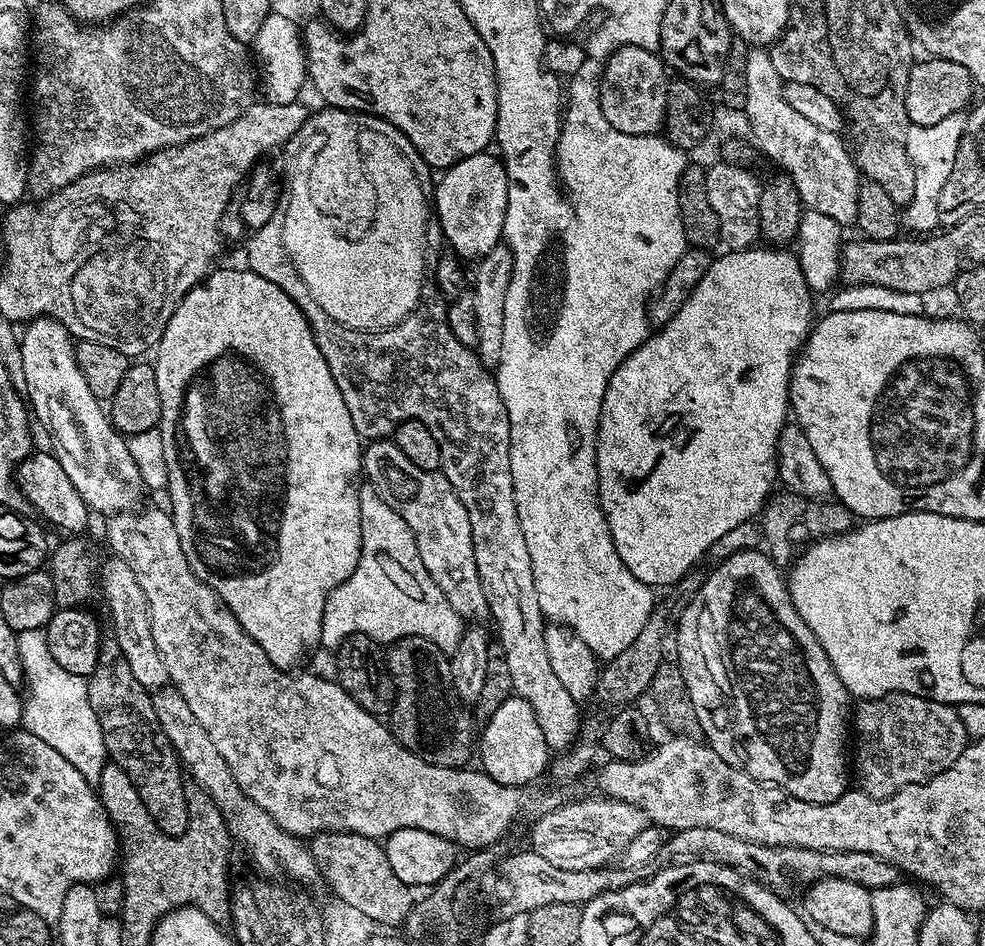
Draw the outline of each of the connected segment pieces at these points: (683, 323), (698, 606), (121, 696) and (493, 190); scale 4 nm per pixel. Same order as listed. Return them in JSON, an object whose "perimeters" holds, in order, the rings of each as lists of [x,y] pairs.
{"perimeters":[[[[753,246],[728,250],[725,253],[725,256],[717,255],[713,259],[710,270],[702,274],[702,282],[698,282],[690,298],[686,298],[686,306],[682,306],[682,310],[678,310],[678,314],[674,314],[670,322],[655,329],[644,344],[638,346],[638,350],[631,352],[622,362],[622,366],[618,366],[618,370],[614,370],[606,386],[606,394],[602,398],[596,435],[600,505],[610,526],[618,558],[626,562],[626,570],[630,570],[634,578],[649,586],[657,586],[656,584],[675,586],[697,567],[695,564],[711,548],[713,551],[719,545],[722,534],[729,533],[742,523],[755,521],[761,515],[773,491],[772,483],[775,485],[778,480],[776,447],[781,430],[790,420],[788,386],[792,382],[792,365],[796,363],[800,349],[808,341],[808,333],[812,331],[814,323],[814,315],[812,316],[814,293],[808,288],[802,266],[791,251],[771,246]]],[[[755,548],[746,549],[744,552],[734,553],[728,559],[721,559],[720,565],[713,570],[712,573],[703,577],[700,589],[693,594],[690,601],[681,614],[678,623],[674,628],[674,638],[676,634],[676,656],[680,669],[682,670],[682,678],[686,678],[686,690],[690,690],[690,702],[694,702],[694,711],[698,714],[698,722],[702,722],[702,730],[704,731],[703,739],[708,747],[714,749],[718,754],[718,758],[722,758],[722,762],[726,762],[730,766],[734,766],[738,770],[742,770],[746,774],[750,774],[750,778],[755,780],[763,780],[765,784],[773,784],[775,788],[780,788],[784,792],[789,792],[794,798],[802,798],[802,802],[814,802],[815,804],[829,804],[834,802],[843,792],[849,791],[848,776],[850,780],[850,697],[846,686],[842,686],[842,678],[838,678],[838,674],[834,670],[834,666],[830,666],[830,658],[826,658],[826,650],[822,650],[822,642],[818,642],[818,638],[814,638],[814,630],[810,630],[810,626],[806,626],[806,622],[802,622],[802,618],[798,614],[798,610],[794,606],[794,602],[788,593],[788,585],[785,577],[782,575],[781,569],[775,560],[767,551],[757,550]]],[[[105,631],[101,635],[98,662],[86,679],[90,706],[94,706],[98,726],[104,735],[104,750],[107,759],[117,764],[126,774],[126,778],[130,778],[134,790],[138,790],[158,830],[162,830],[168,836],[181,836],[188,825],[188,793],[186,783],[184,784],[185,777],[182,775],[180,758],[172,748],[170,738],[162,734],[162,726],[158,726],[158,714],[154,714],[152,709],[152,696],[149,689],[143,688],[138,678],[134,678],[134,673],[130,671],[130,662],[126,662],[126,654],[122,654],[122,646],[118,646],[118,638],[112,631]]],[[[485,150],[470,154],[470,158],[462,158],[451,168],[443,169],[441,176],[444,177],[434,188],[434,207],[440,220],[440,231],[444,233],[447,247],[464,262],[476,262],[490,254],[504,235],[508,175],[503,159],[490,153]]]]}

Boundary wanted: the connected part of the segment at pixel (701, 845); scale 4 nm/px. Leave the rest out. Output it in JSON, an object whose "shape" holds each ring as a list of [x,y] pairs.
{"shape":[[[694,826],[673,831],[665,839],[658,850],[658,854],[643,866],[605,866],[602,868],[559,868],[546,862],[542,854],[525,850],[516,852],[499,861],[499,871],[512,872],[512,880],[508,876],[500,876],[496,880],[496,904],[500,907],[501,917],[533,912],[538,906],[550,906],[554,902],[570,902],[571,904],[585,905],[594,898],[607,892],[622,890],[626,886],[636,884],[640,880],[649,880],[654,873],[669,864],[688,864],[692,860],[709,860],[718,862],[722,866],[730,866],[738,870],[751,880],[760,884],[780,886],[787,880],[796,884],[809,886],[817,880],[830,878],[845,879],[848,882],[858,883],[869,890],[885,888],[901,883],[902,873],[898,866],[894,866],[886,858],[878,858],[874,854],[865,852],[823,852],[809,848],[795,848],[794,846],[766,846],[746,842],[742,838],[734,838],[734,834],[722,834],[722,830],[710,830],[706,826]]]}

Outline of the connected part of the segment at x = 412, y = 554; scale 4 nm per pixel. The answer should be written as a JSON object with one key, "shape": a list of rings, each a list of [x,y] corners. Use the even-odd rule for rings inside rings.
{"shape":[[[364,482],[360,490],[360,525],[362,526],[362,550],[358,566],[344,584],[339,584],[328,596],[326,610],[322,614],[321,645],[335,650],[347,637],[354,634],[366,634],[371,640],[381,645],[391,645],[393,640],[401,640],[407,636],[421,636],[449,654],[456,649],[464,629],[463,619],[451,611],[434,578],[426,574],[426,566],[422,566],[422,558],[418,558],[418,550],[414,542],[414,534],[410,526],[400,515],[380,497],[379,492],[371,484]]]}

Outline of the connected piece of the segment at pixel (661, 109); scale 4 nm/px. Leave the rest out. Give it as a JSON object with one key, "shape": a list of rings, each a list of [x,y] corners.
{"shape":[[[629,44],[616,49],[600,74],[600,105],[606,122],[633,138],[659,133],[664,126],[669,79],[666,65],[656,52]]]}

